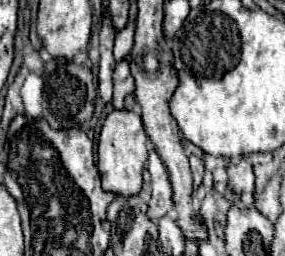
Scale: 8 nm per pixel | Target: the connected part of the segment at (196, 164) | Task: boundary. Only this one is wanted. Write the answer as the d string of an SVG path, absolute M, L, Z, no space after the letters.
M191 155L189 161L191 161L191 171L193 171L193 187L197 189L201 185L201 181L203 181L205 167L203 167L203 161L199 157L195 157L195 155Z

